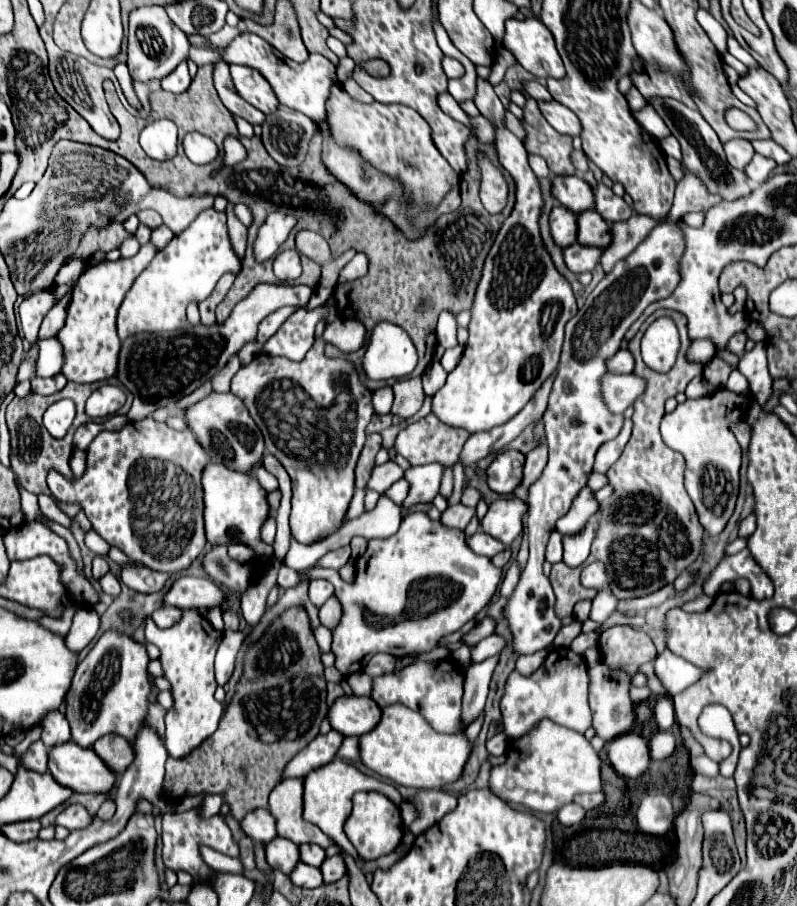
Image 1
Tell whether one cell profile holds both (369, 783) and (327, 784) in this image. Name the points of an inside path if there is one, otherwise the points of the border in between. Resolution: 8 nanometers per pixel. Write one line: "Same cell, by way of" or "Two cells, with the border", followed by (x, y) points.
Same cell, by way of (348, 784)

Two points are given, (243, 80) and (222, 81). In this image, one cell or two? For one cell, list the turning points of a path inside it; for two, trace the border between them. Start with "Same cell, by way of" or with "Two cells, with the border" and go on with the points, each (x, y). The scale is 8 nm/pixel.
Two cells, with the border (229, 65), (230, 76), (232, 77), (236, 94), (265, 115)

